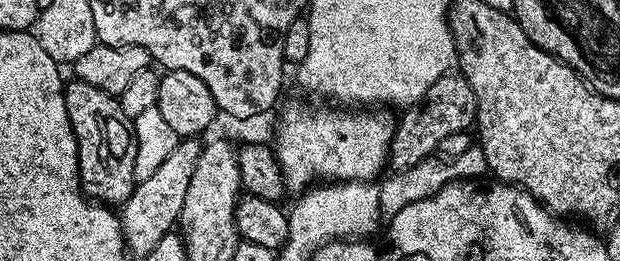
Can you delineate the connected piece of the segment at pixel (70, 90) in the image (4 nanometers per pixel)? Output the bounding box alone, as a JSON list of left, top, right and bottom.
[64,78,137,206]

